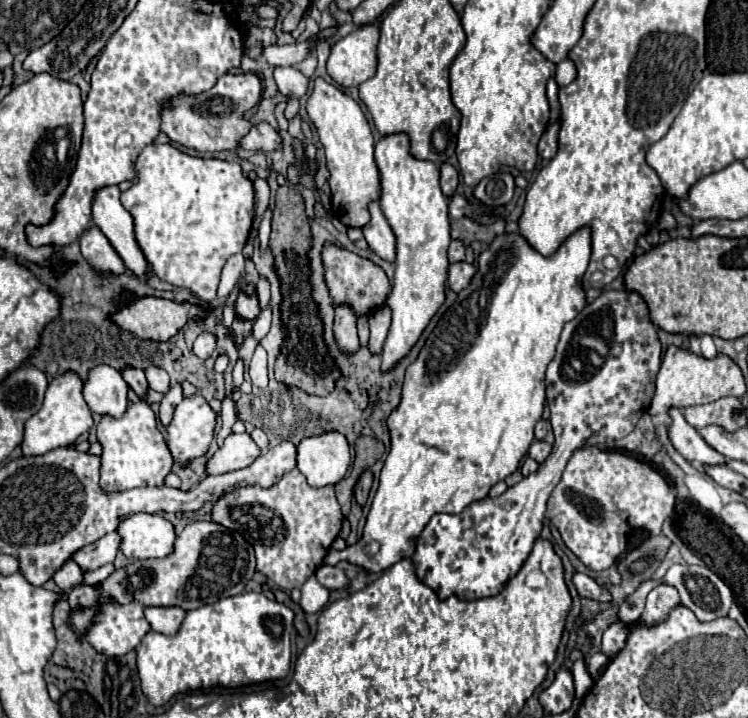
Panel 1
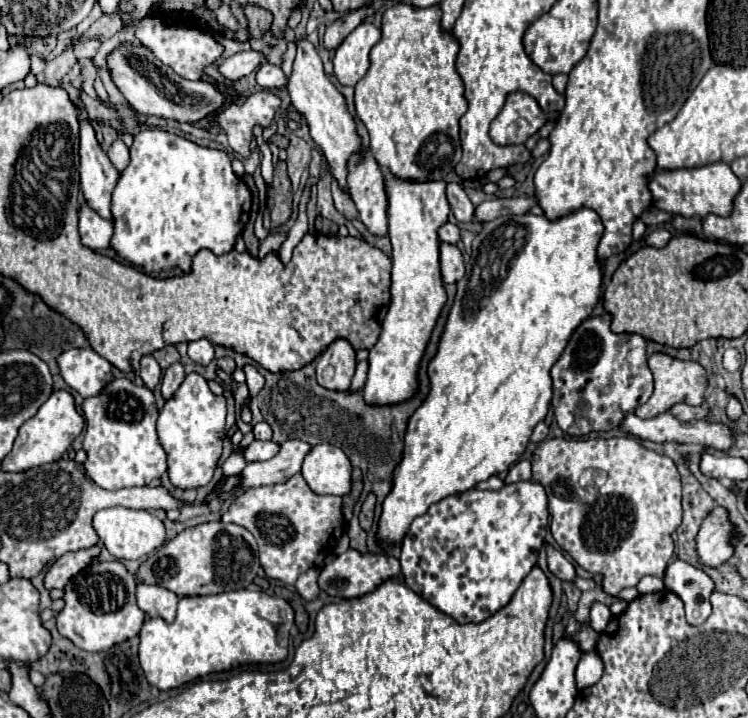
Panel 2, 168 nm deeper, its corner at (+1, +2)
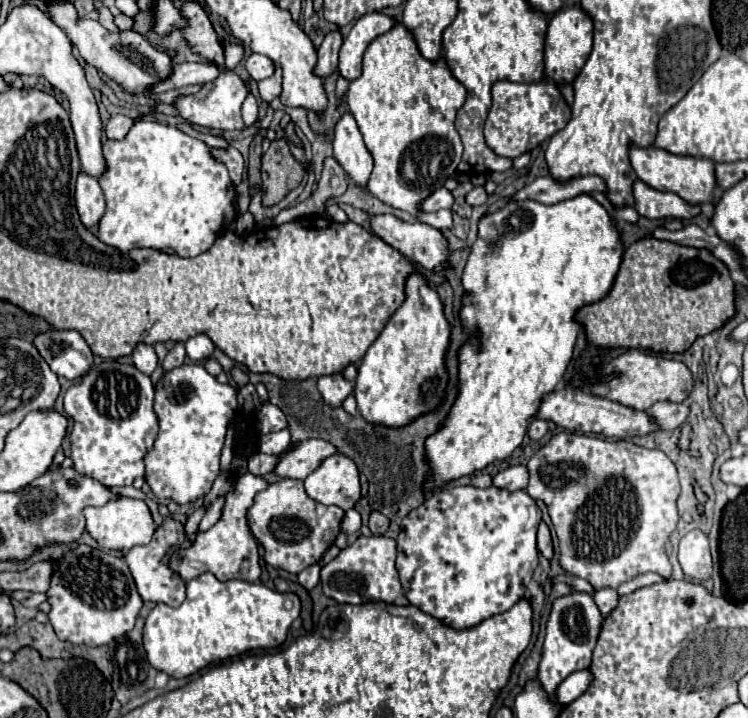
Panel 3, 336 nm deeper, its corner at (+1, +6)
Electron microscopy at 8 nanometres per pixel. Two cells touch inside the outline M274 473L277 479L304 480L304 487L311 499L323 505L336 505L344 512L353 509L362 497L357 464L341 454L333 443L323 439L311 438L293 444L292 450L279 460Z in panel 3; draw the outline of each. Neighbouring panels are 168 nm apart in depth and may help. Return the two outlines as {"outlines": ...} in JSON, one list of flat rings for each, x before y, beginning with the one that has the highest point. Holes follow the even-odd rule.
{"outlines":[[[311,438,293,444,292,450,283,454,274,470,277,479,305,480,316,471,330,455,339,453,333,443,323,439]],[[341,454,330,455,304,480,307,495,323,505,336,505,344,512,360,500,360,472,357,464]]]}

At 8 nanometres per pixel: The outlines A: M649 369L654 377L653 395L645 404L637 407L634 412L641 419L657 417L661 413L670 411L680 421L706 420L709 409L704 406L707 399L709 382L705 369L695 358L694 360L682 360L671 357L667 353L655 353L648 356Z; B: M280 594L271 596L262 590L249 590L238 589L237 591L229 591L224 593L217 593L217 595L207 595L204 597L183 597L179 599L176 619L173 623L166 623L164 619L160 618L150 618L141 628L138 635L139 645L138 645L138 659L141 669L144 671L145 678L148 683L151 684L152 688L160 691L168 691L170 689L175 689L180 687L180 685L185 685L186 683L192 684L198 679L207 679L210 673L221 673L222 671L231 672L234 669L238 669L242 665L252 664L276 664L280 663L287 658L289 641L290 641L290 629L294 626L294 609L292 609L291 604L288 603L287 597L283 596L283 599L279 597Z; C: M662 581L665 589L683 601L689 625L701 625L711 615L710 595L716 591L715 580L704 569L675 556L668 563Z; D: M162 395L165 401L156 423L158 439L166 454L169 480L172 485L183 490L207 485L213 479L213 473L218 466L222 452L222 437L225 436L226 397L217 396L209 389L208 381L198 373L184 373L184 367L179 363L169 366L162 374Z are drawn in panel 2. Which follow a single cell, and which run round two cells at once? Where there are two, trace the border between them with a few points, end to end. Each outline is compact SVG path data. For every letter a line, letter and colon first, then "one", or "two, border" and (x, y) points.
A: two, border (702, 405), (677, 402), (670, 410)
B: one
C: one
D: two, border (186, 375), (176, 390), (166, 400)

